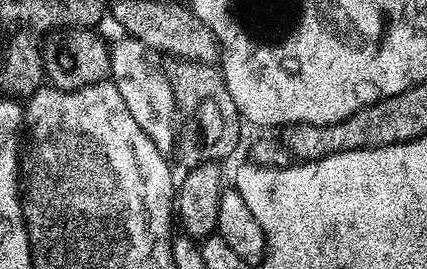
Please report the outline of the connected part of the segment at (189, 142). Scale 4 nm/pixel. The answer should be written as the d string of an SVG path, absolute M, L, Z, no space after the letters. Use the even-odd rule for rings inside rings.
M174 59L171 64L168 74L180 120L176 155L182 158L183 168L186 169L202 163L223 161L238 147L240 116L221 70L209 63L197 63L191 59Z

